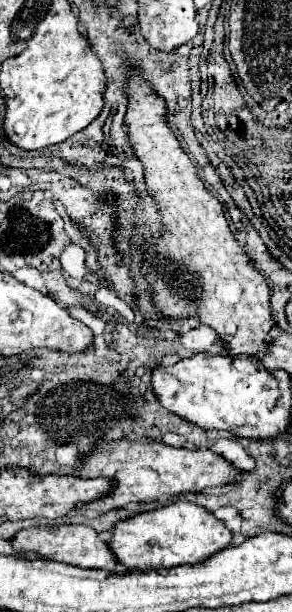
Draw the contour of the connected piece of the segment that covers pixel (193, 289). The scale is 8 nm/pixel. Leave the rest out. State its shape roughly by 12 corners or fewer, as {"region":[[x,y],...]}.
{"region":[[129,83],[125,125],[157,197],[141,265],[165,317],[231,355],[267,349],[269,285],[165,123]]}

